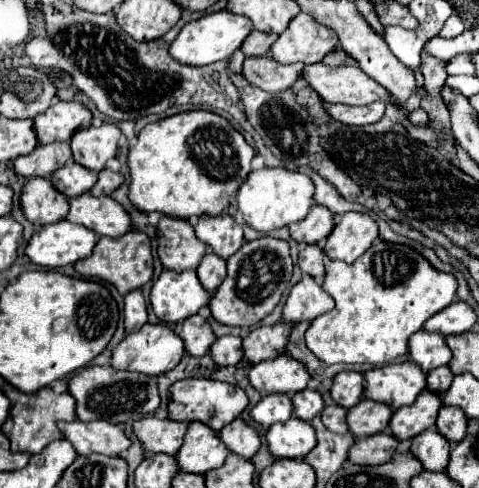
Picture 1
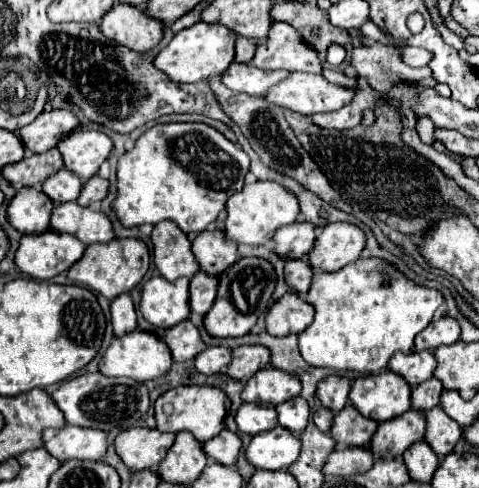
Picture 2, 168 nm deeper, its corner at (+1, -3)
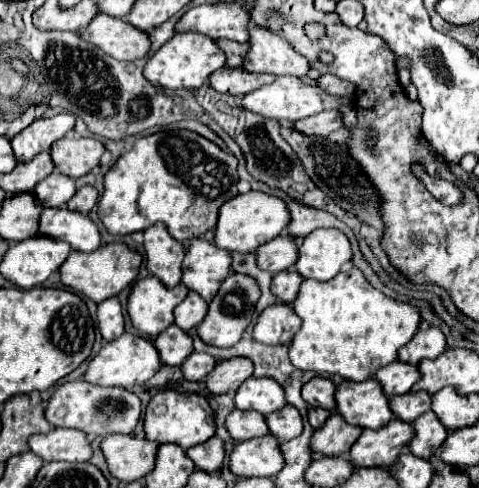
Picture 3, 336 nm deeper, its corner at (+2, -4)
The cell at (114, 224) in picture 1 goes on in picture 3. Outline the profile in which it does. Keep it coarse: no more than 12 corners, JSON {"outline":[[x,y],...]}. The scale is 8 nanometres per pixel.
{"outline":[[42,209],[38,233],[90,253],[98,227],[70,209]]}

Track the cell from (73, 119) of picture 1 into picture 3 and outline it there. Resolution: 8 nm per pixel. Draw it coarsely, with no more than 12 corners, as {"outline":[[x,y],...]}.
{"outline":[[72,113],[36,119],[10,143],[30,161],[74,127]]}

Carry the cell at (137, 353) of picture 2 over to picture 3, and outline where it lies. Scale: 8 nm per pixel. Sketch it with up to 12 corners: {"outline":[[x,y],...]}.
{"outline":[[124,333],[90,361],[102,387],[146,383],[160,369],[154,343]]}

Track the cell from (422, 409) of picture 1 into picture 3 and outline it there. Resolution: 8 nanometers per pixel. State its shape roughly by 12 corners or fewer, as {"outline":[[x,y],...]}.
{"outline":[[390,419],[378,431],[364,429],[350,449],[350,463],[396,463],[410,443],[410,423]]}

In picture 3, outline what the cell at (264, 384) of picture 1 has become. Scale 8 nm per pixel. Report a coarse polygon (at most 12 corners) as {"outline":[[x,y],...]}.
{"outline":[[246,379],[236,409],[274,413],[286,405],[274,379]]}

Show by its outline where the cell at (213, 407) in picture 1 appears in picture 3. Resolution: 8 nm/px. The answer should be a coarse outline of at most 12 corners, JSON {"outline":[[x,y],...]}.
{"outline":[[156,393],[146,439],[184,449],[214,435],[214,409],[196,393]]}

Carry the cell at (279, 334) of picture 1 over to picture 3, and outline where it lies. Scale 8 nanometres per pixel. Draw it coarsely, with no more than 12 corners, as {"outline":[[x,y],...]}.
{"outline":[[244,357],[218,361],[206,375],[212,395],[236,391],[254,367]]}

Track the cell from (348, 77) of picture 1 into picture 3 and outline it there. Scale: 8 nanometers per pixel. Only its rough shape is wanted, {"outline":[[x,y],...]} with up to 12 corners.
{"outline":[[276,77],[240,107],[298,121],[353,97],[332,97],[298,77]]}

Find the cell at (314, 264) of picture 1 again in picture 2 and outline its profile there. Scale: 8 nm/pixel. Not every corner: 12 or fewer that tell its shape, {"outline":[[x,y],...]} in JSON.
{"outline":[[305,260],[285,262],[287,284],[305,296],[313,268]]}

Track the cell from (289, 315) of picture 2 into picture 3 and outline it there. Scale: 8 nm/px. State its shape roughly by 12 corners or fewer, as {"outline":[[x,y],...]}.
{"outline":[[274,303],[260,313],[254,339],[290,345],[302,319],[290,305]]}

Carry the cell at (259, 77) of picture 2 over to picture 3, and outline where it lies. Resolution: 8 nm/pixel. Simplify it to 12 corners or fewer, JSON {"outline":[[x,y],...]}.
{"outline":[[222,67],[208,83],[218,93],[242,97],[274,75]]}

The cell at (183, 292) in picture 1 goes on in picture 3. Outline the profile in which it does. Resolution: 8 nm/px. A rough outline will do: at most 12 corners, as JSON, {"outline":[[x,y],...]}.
{"outline":[[154,275],[132,285],[134,329],[154,339],[174,323],[184,283],[168,289]]}

